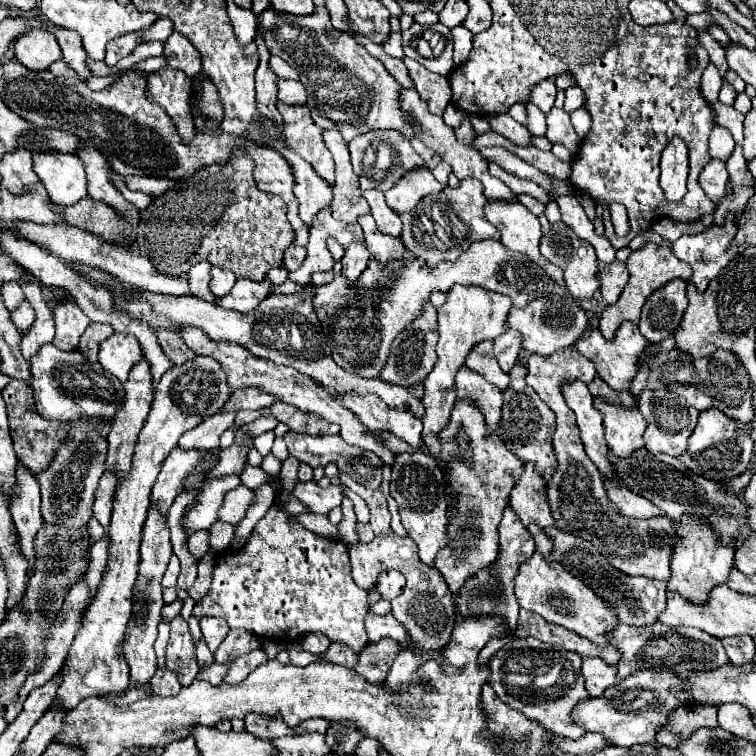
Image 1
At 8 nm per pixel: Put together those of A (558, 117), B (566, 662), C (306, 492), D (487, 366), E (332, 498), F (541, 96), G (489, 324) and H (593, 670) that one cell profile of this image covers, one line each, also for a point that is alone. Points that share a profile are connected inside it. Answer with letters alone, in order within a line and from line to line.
A
B
C E
D
F
G
H

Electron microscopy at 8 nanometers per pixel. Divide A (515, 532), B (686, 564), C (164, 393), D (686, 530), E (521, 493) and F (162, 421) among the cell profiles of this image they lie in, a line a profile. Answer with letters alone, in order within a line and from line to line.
A
B D
C F
E

